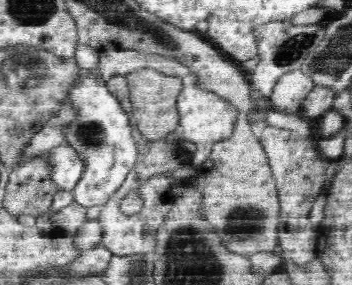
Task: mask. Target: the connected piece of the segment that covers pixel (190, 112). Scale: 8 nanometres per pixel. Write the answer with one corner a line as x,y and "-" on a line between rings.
198,83
184,85
178,96
177,106
180,114
181,136
187,140
193,140
196,144
196,151
191,154
190,163
196,169
201,168
202,164
210,158
213,145
231,136
233,120
239,112
218,94
203,88

